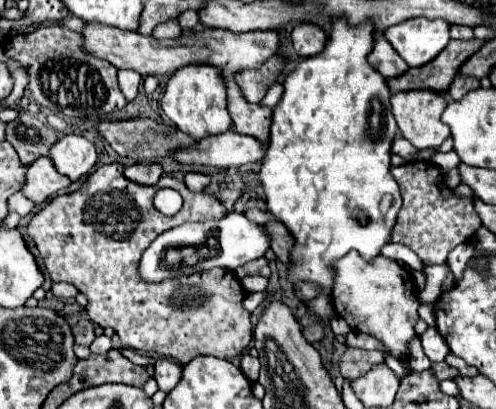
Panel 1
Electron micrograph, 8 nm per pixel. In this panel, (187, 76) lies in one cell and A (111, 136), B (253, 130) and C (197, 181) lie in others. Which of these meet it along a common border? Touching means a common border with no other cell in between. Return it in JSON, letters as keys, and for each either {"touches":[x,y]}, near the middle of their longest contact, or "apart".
{"A":{"touches":[183,131]},"B":{"touches":[226,101]},"C":"apart"}

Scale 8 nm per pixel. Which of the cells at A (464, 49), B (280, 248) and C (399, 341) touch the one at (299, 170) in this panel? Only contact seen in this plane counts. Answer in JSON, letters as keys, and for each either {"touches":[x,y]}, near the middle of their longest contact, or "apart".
{"A":{"touches":[388,87]},"B":{"touches":[292,239]},"C":{"touches":[333,273]}}

